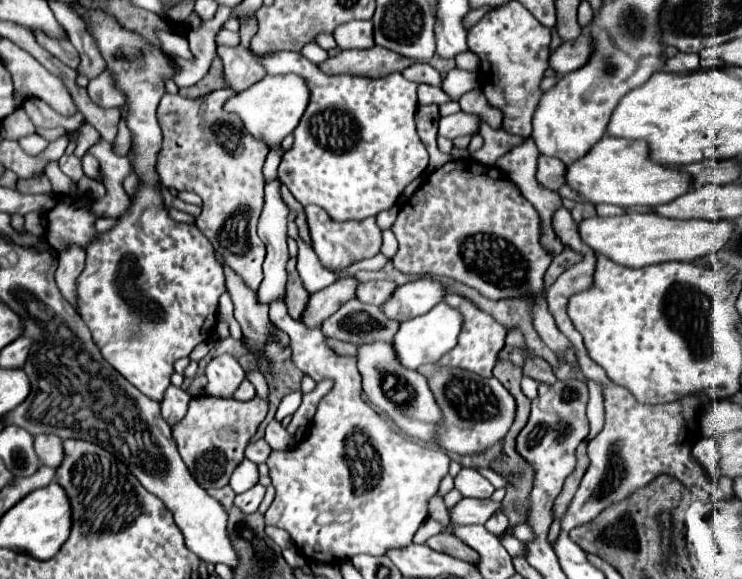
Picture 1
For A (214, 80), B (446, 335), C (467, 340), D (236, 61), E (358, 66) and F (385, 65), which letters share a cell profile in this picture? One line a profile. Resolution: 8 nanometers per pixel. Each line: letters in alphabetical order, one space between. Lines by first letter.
A
B
C
D
E F

